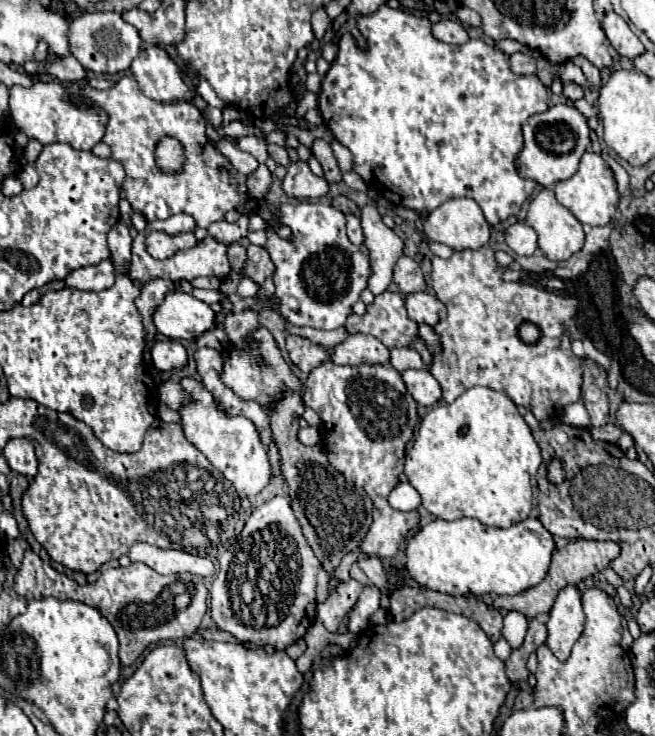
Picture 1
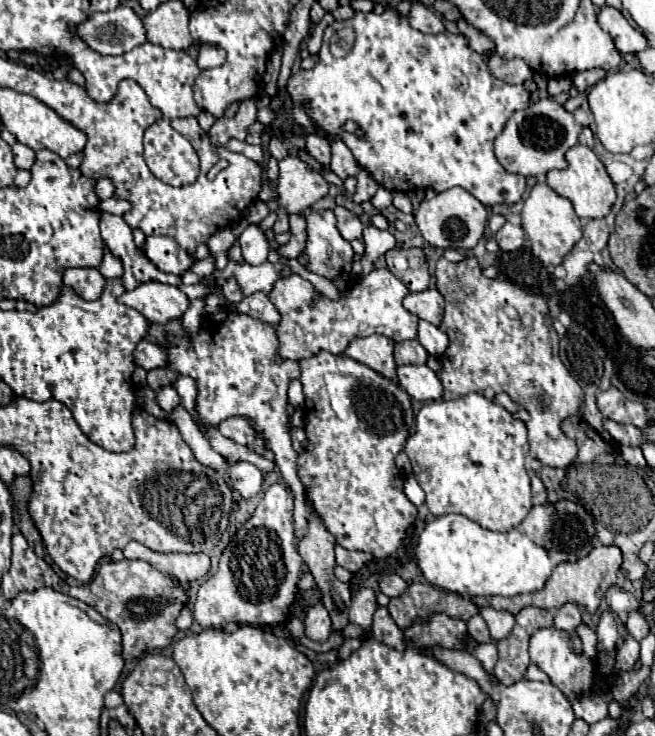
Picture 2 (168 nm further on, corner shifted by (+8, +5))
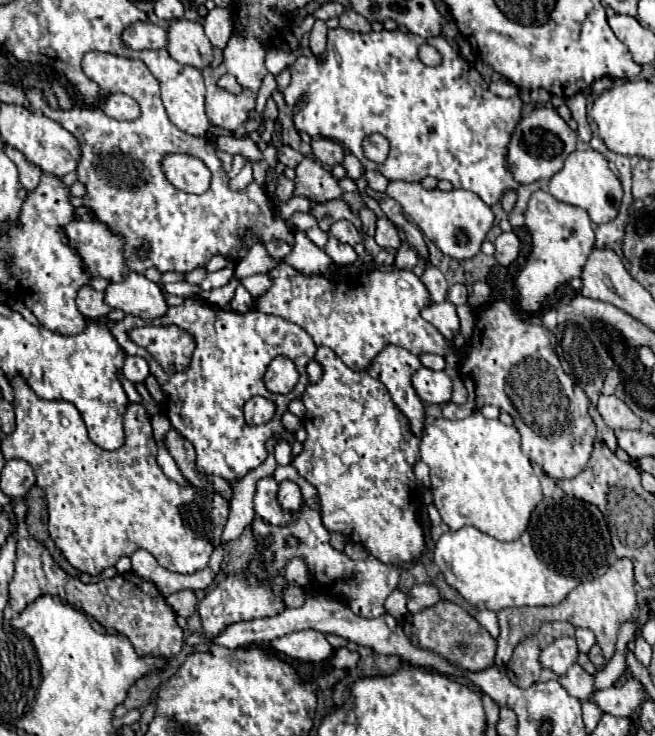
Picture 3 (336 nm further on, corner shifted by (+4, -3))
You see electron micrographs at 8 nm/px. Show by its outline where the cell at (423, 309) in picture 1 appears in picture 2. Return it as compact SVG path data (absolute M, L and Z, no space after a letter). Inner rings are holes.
M424 290L424 292L410 292L404 298L404 308L418 318L438 326L444 314L444 298L440 296L438 290Z

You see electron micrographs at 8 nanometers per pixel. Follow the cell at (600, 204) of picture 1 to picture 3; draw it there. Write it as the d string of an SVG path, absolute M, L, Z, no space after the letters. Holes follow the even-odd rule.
M586 148L586 150L574 150L566 158L564 168L550 178L550 194L560 202L584 208L594 224L606 224L614 220L618 214L622 202L622 184L618 176L610 170L608 160L600 152Z

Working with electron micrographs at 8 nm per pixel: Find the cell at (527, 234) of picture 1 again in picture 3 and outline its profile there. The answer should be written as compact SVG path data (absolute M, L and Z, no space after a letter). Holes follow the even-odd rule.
M502 232L496 242L496 252L494 252L494 258L500 266L508 266L512 264L516 258L518 258L518 250L520 250L520 240L516 238L514 232Z

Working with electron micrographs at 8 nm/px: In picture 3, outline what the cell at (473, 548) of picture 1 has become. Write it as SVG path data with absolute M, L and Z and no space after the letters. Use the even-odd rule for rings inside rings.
M564 496L558 502L544 498L532 512L528 530L514 542L500 542L474 526L442 534L434 550L434 562L468 604L498 612L510 606L560 604L578 584L608 570L608 546L610 532L602 512L584 500Z

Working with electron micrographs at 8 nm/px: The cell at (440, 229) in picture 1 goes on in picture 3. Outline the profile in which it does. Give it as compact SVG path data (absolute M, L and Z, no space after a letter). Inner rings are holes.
M390 182L386 192L388 196L392 196L402 204L404 212L410 216L414 224L418 224L418 228L428 240L432 240L444 254L456 260L466 260L476 256L490 226L494 224L492 210L476 194L468 190L442 192L438 188L426 190L420 182Z

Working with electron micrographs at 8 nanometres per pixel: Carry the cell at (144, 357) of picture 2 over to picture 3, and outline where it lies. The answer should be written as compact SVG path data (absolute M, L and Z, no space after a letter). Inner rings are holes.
M126 356L124 366L122 366L122 372L124 372L124 376L126 376L130 382L134 382L134 384L144 382L144 380L148 378L148 374L150 374L146 360L140 358L140 356Z

